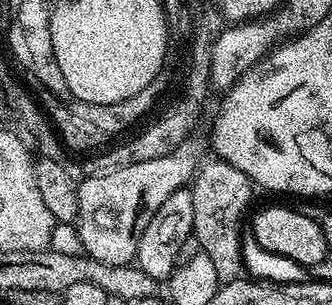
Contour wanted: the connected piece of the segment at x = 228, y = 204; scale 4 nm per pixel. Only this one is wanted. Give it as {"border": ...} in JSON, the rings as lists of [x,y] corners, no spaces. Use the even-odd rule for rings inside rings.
{"border":[[[220,160],[202,161],[192,183],[191,200],[195,204],[193,235],[199,240],[201,252],[211,256],[211,264],[216,275],[224,284],[236,282],[242,277],[241,270],[241,221],[245,218],[245,209],[253,198],[253,181],[239,168]]]}

